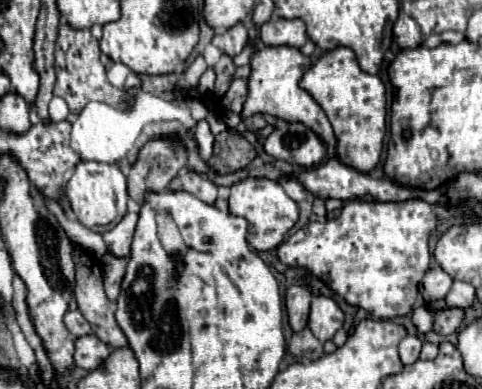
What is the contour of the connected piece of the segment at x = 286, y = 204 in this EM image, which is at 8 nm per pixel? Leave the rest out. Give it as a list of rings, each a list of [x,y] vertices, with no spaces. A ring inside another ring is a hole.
[[[258,177],[258,179],[242,179],[238,183],[234,183],[230,187],[230,197],[228,199],[229,212],[232,215],[240,215],[248,221],[248,243],[256,249],[256,251],[270,251],[276,249],[276,245],[280,245],[286,237],[286,233],[296,225],[298,221],[298,205],[296,201],[292,201],[286,191],[282,189],[280,183],[266,179],[266,177]]]

